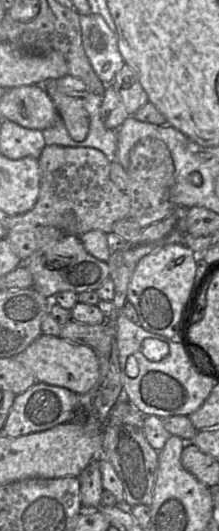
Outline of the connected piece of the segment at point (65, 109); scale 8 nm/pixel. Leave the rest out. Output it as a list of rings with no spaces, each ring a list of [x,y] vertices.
[[[45,82],[42,87],[55,104],[70,137],[77,142],[84,141],[89,132],[89,115],[84,106],[84,98],[60,92],[55,82]]]

